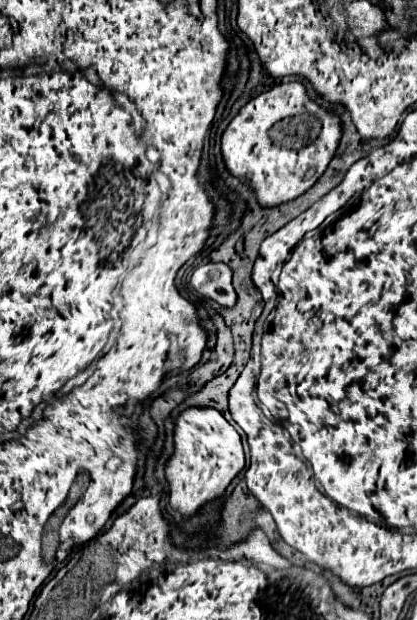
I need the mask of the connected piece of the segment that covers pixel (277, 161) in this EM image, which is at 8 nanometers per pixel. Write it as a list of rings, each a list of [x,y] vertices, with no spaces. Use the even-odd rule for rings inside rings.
[[[299,81],[275,85],[251,99],[221,135],[221,157],[229,175],[245,179],[263,209],[293,201],[327,169],[341,139],[339,119],[317,107]]]

